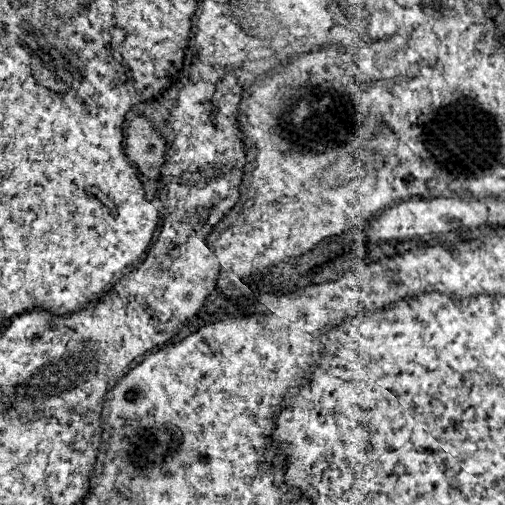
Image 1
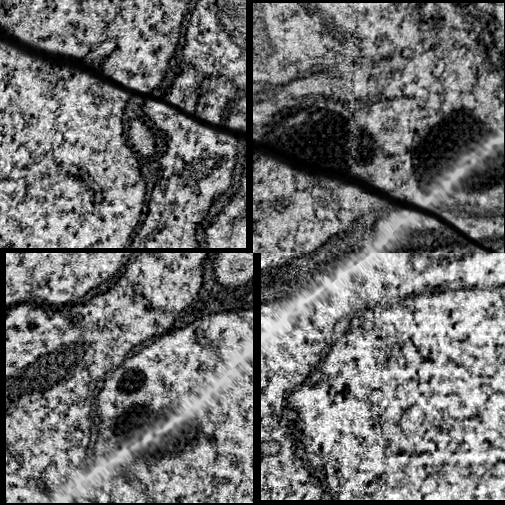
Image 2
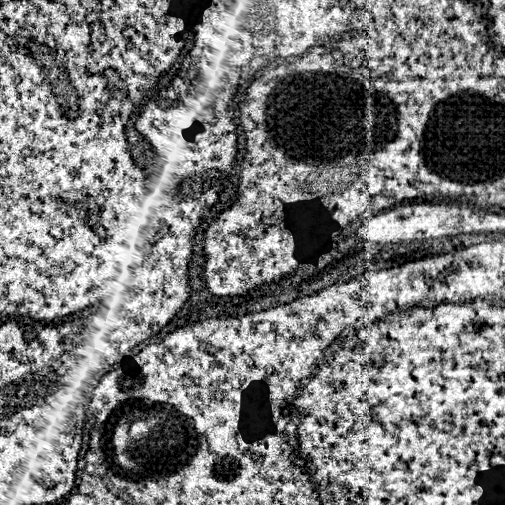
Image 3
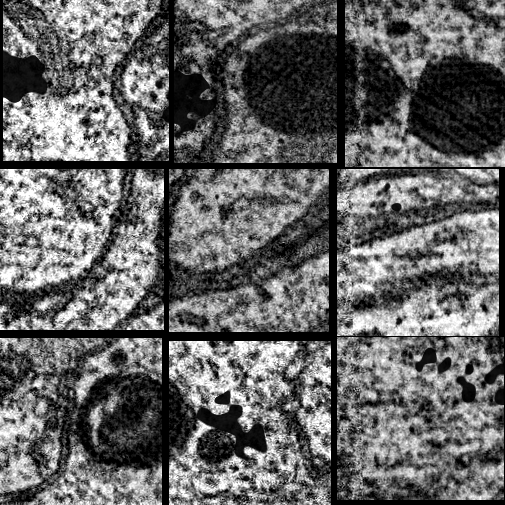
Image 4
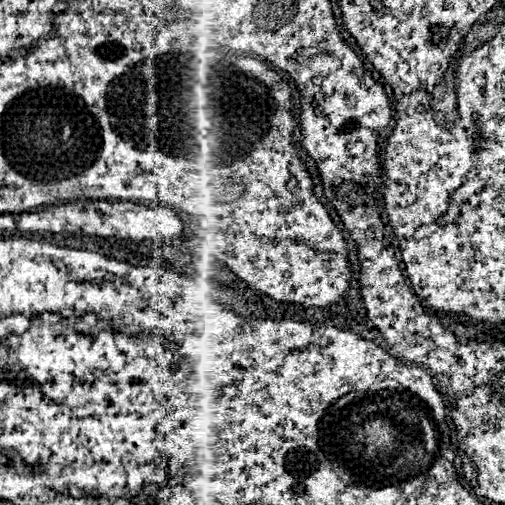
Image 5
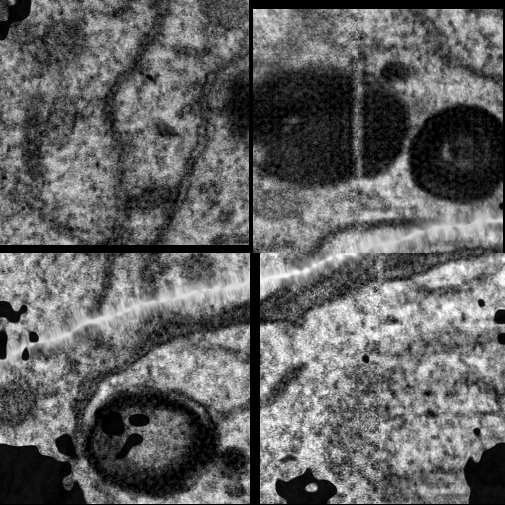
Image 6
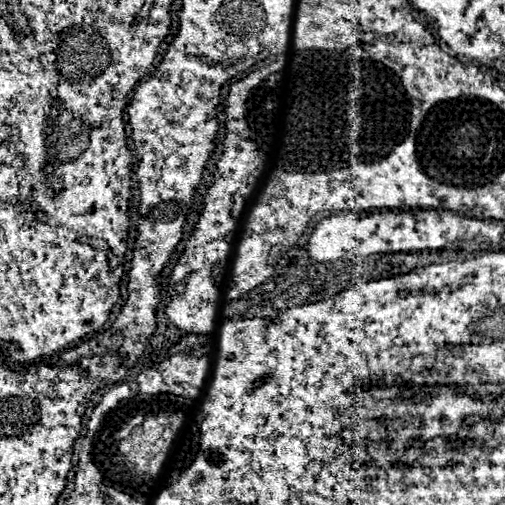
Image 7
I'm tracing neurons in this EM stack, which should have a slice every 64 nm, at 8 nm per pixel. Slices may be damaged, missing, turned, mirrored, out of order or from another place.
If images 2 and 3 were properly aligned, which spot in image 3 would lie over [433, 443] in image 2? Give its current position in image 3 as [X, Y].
[419, 456]

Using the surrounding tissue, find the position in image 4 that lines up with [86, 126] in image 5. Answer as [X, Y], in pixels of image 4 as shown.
[426, 102]

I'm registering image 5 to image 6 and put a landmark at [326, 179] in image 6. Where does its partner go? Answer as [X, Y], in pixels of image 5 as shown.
[186, 155]

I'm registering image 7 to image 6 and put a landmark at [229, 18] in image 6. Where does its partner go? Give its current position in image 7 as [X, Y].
[252, 28]

